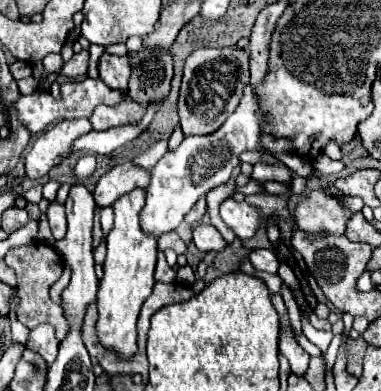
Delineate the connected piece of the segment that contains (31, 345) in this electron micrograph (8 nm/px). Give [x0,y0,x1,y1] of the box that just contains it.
[26,323,58,365]

